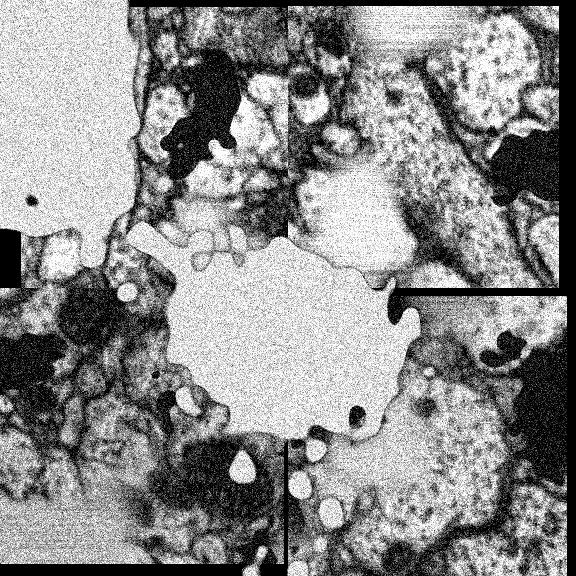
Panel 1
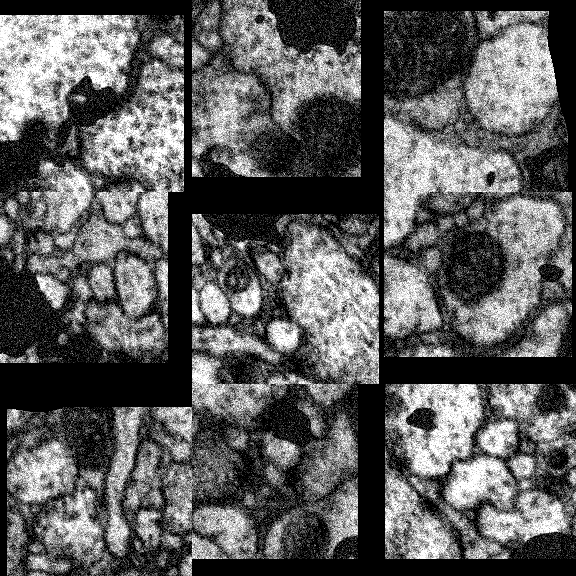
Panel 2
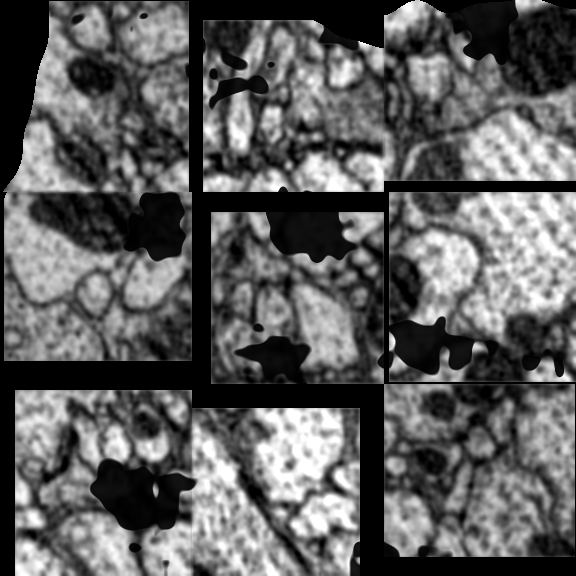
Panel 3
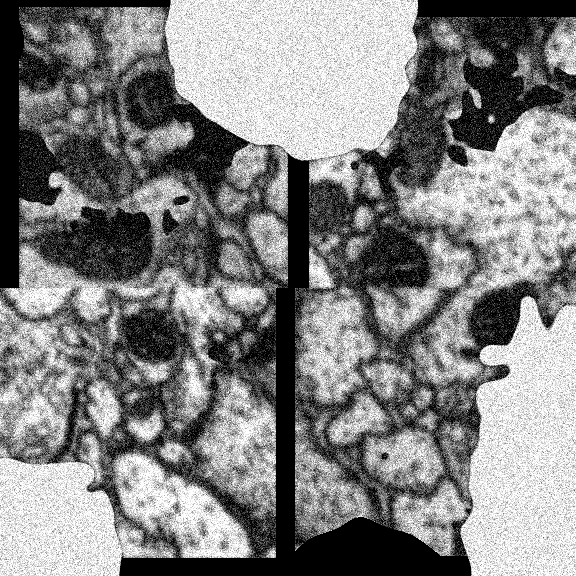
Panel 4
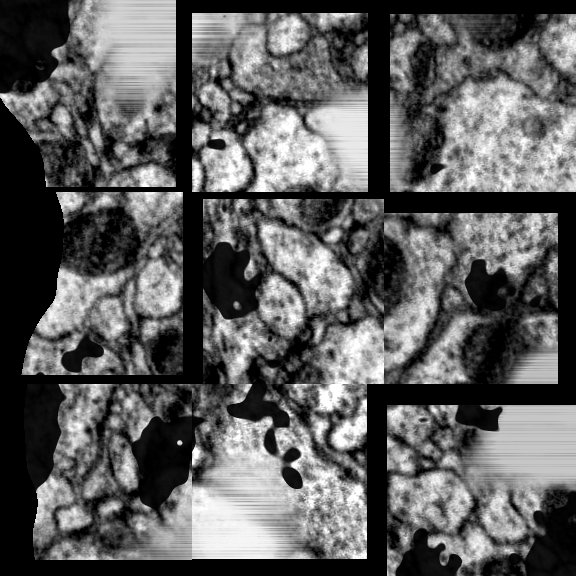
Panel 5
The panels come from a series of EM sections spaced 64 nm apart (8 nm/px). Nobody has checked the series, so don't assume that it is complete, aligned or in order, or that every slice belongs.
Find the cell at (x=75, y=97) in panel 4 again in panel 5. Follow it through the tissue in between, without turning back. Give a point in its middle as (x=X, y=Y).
(x=68, y=95)

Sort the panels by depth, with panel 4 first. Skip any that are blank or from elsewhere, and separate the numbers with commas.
4, 5, 1, 3, 2

